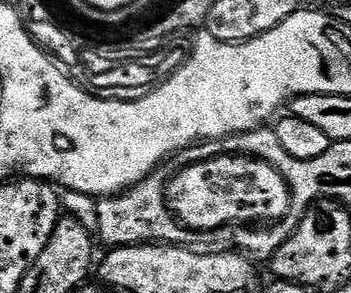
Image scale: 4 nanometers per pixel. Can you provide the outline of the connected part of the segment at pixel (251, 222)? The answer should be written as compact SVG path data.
M215 154L200 160L203 160L200 164L199 161L192 162L167 183L167 205L183 227L193 232L214 232L227 227L230 229L232 226L263 226L268 222L282 220L291 205L291 191L287 189L283 175L272 164L257 160L253 156L234 154Z

